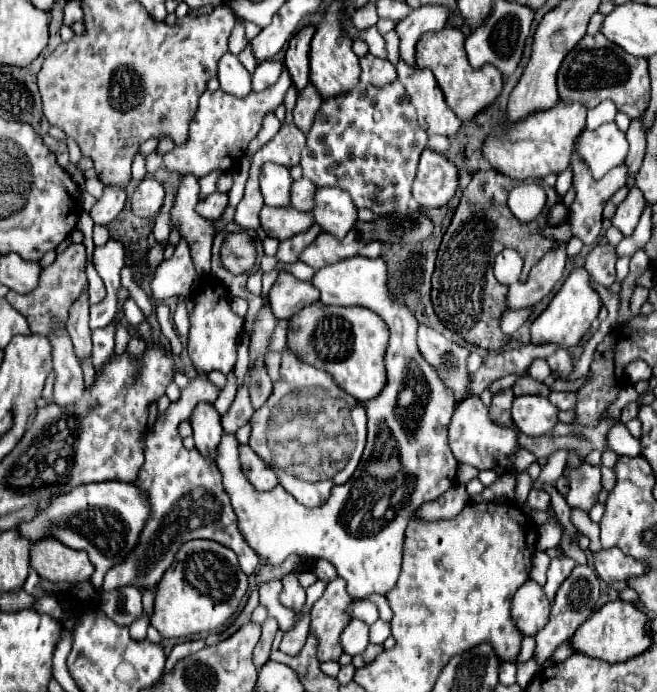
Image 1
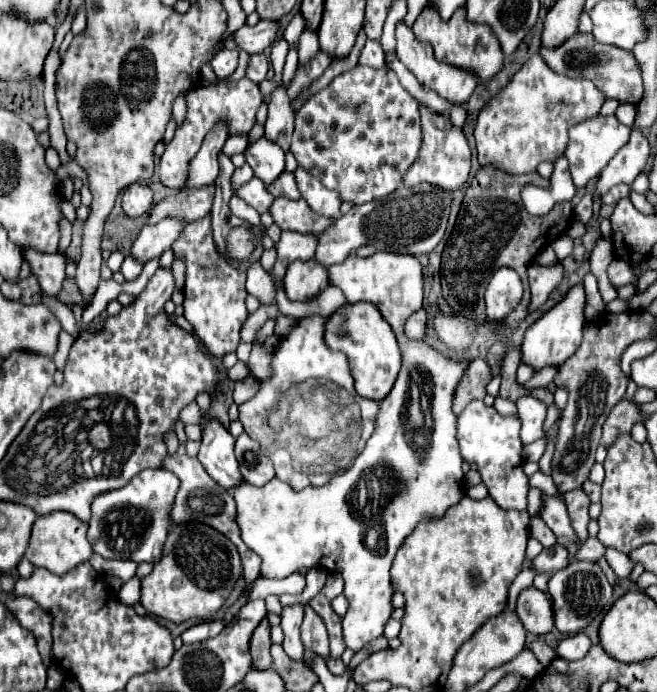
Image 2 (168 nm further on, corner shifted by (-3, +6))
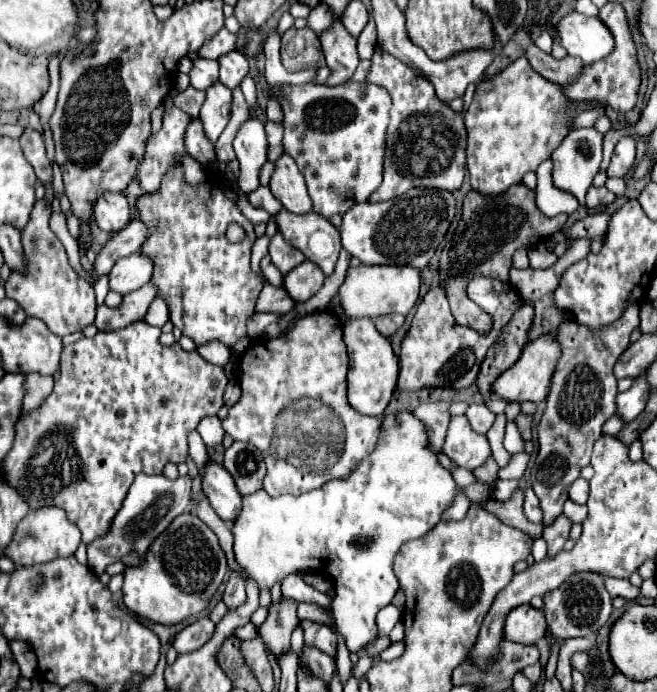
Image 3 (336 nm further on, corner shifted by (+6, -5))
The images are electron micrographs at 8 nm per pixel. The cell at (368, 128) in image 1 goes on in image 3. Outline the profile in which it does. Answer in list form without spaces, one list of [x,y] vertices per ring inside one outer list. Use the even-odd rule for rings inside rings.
[[[345,82],[341,86],[301,84],[301,86],[265,86],[267,98],[277,98],[283,110],[283,150],[297,162],[299,172],[305,176],[309,196],[313,200],[313,212],[331,218],[333,214],[347,212],[353,204],[361,204],[383,180],[383,152],[385,130],[389,124],[391,96],[385,88],[367,82]]]

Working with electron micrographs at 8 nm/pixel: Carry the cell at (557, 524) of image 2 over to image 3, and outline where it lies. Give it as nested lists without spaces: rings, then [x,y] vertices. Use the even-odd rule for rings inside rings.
[[[527,486],[525,490],[523,490],[523,494],[525,494],[525,500],[523,500],[523,514],[527,516],[527,520],[529,522],[541,522],[541,508],[539,508],[539,500],[537,500],[537,496],[535,496],[535,492],[533,492],[533,488],[531,486]]]

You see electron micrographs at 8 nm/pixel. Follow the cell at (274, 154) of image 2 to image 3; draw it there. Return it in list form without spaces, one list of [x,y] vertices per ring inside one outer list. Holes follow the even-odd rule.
[[[249,118],[237,130],[233,148],[241,164],[237,186],[245,194],[249,194],[259,188],[259,168],[267,162],[267,140],[265,140],[263,122],[257,118]]]

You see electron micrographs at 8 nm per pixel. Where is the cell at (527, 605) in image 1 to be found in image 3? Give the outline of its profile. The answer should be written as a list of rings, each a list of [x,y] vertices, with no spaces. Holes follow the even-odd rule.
[[[531,604],[513,608],[505,618],[503,638],[519,644],[537,644],[545,636],[545,616]]]

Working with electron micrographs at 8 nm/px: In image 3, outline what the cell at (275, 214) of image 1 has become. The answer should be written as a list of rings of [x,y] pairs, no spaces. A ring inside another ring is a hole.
[[[281,210],[277,214],[277,224],[289,244],[299,248],[307,260],[315,262],[325,276],[333,274],[341,252],[341,236],[327,218],[315,212],[297,216],[289,210]]]

